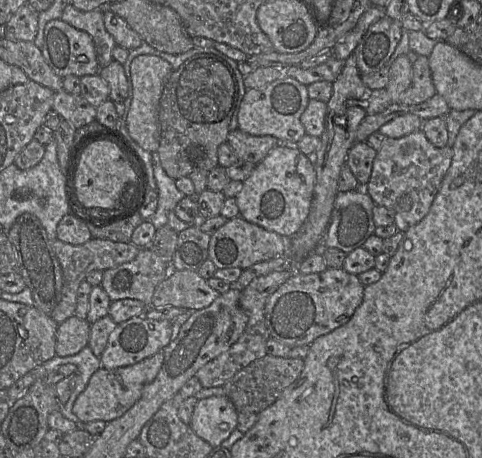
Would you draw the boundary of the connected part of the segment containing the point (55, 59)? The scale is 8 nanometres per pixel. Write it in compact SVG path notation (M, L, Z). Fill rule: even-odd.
M61 19L46 24L39 49L50 68L62 78L98 74L99 64L91 36Z

